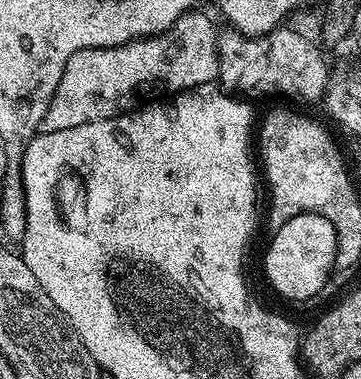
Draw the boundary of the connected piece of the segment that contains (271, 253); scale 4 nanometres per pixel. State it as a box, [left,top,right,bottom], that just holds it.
[263,212,337,300]

